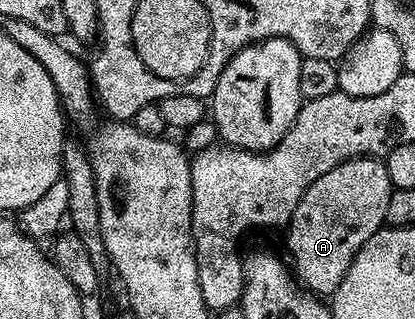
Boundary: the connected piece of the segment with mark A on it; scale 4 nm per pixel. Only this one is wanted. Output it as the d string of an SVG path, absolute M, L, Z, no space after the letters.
M355 157L352 161L342 161L333 171L325 171L301 195L301 203L297 203L297 211L293 211L285 232L287 253L291 256L289 269L302 288L320 299L335 294L357 251L378 229L384 228L392 188L386 160Z

